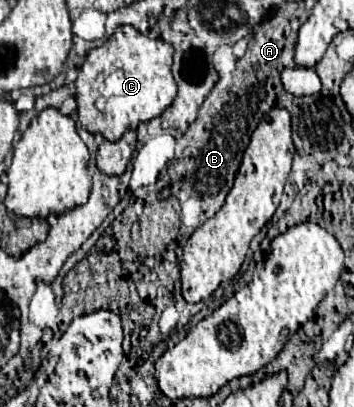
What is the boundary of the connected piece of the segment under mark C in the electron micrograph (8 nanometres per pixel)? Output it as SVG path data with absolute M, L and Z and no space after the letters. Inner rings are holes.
M119 26L99 48L89 50L75 80L79 122L91 134L103 134L107 140L119 140L139 122L159 116L177 96L177 84L171 76L173 46L161 37L151 38L133 26Z

